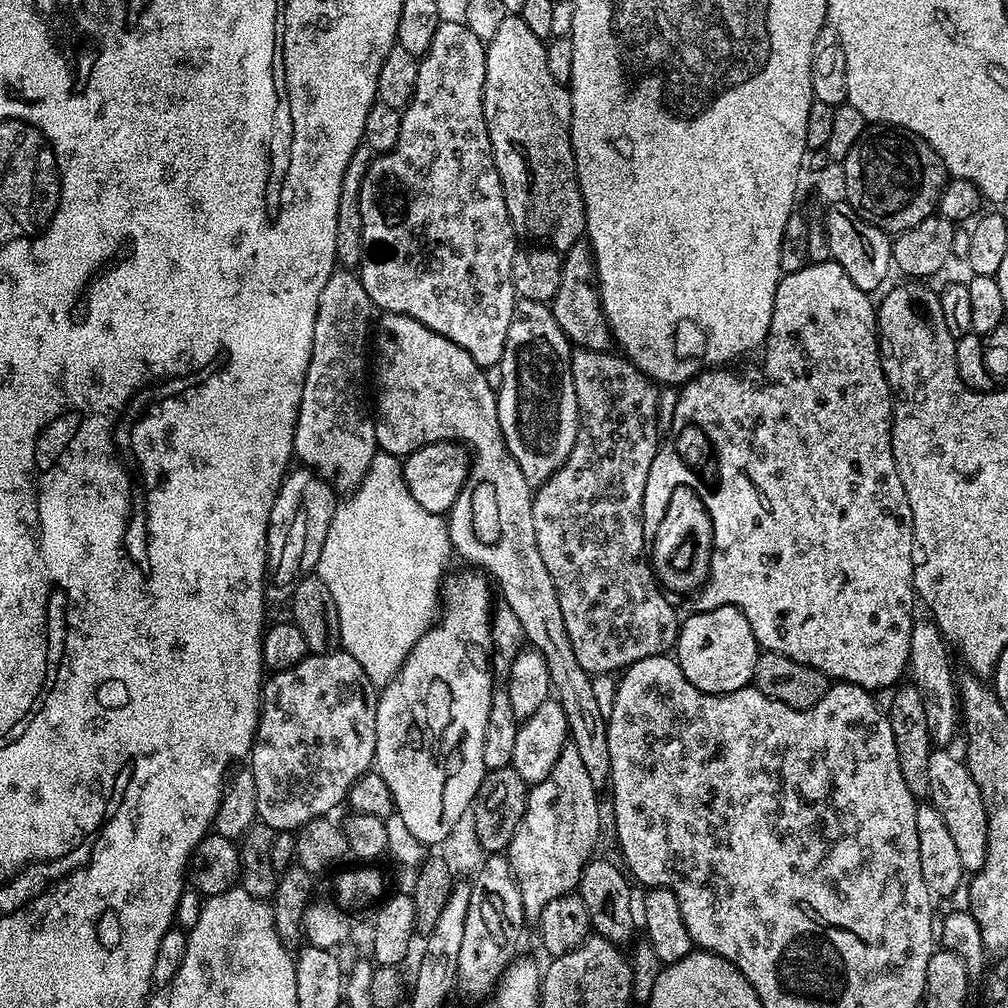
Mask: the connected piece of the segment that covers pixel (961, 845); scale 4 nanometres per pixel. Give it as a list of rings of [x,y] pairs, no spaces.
[[[934,750],[930,754],[928,761],[930,762],[930,782],[928,783],[930,803],[936,808],[938,814],[942,816],[942,820],[946,822],[946,827],[954,840],[955,849],[958,850],[965,873],[974,874],[978,870],[982,870],[982,866],[986,862],[986,834],[988,833],[988,827],[986,826],[986,806],[984,805],[982,794],[970,774],[967,763],[961,757],[959,760],[958,757],[951,756],[948,750]]]

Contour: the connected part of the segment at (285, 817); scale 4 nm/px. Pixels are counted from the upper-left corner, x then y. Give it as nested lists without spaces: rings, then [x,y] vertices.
[[[343,650],[327,652],[321,656],[309,654],[290,670],[271,673],[265,679],[260,697],[260,720],[256,723],[256,738],[252,741],[252,751],[250,753],[250,767],[254,774],[254,790],[258,790],[258,810],[256,814],[259,823],[275,828],[277,832],[295,833],[302,825],[332,814],[332,811],[339,804],[343,805],[347,801],[350,786],[354,786],[354,782],[358,782],[358,778],[362,778],[362,774],[370,771],[376,759],[377,699],[378,689],[376,685],[370,682],[370,678],[366,678],[362,666],[358,666],[358,662],[354,662],[351,654]]]

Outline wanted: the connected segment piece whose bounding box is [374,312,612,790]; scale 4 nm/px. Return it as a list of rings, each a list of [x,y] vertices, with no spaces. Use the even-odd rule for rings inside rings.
[[[393,312],[383,313],[375,321],[374,368],[375,364],[376,400],[374,396],[374,419],[376,422],[376,447],[379,451],[389,452],[394,457],[403,458],[409,456],[412,452],[417,452],[422,446],[437,444],[443,440],[450,440],[462,444],[470,450],[470,467],[468,469],[468,477],[464,483],[464,489],[460,491],[455,506],[452,507],[452,511],[447,513],[446,516],[448,537],[452,543],[453,553],[457,557],[460,555],[468,563],[465,565],[471,566],[473,569],[479,570],[491,577],[498,592],[498,587],[500,587],[500,592],[504,595],[501,596],[503,603],[508,604],[510,610],[514,610],[514,614],[518,614],[518,622],[522,622],[525,641],[531,647],[537,648],[542,654],[542,658],[546,658],[546,670],[552,679],[554,698],[562,706],[562,710],[566,710],[566,722],[568,723],[570,743],[576,747],[586,771],[590,773],[590,782],[594,782],[594,786],[598,790],[607,789],[612,779],[612,771],[610,770],[610,742],[608,741],[608,717],[602,714],[602,710],[598,710],[598,701],[594,695],[592,676],[586,670],[582,670],[582,665],[580,665],[578,658],[574,655],[574,646],[570,646],[570,634],[566,634],[566,621],[562,618],[562,606],[558,606],[558,590],[554,590],[554,581],[550,579],[550,574],[547,572],[546,566],[542,563],[542,554],[538,554],[538,538],[534,538],[534,514],[532,513],[534,488],[533,485],[526,482],[526,478],[522,478],[522,470],[518,470],[518,462],[514,462],[514,458],[508,453],[508,447],[506,446],[504,435],[498,422],[498,406],[496,405],[497,391],[490,388],[484,369],[478,366],[478,362],[474,362],[474,358],[470,358],[470,354],[466,354],[466,350],[462,350],[462,346],[454,346],[454,342],[450,342],[450,338],[442,338],[442,334],[434,334],[434,330],[422,326],[422,322],[418,322],[414,318],[403,316],[402,314],[394,314]]]

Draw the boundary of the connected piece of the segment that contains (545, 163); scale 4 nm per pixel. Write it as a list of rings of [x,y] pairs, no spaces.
[[[509,14],[498,26],[494,38],[486,42],[486,82],[484,83],[484,117],[490,134],[492,157],[502,182],[506,210],[516,227],[517,237],[529,236],[529,241],[555,248],[563,254],[586,232],[584,199],[576,177],[576,159],[572,149],[572,93],[550,75],[546,67],[545,41],[531,32],[518,14]]]

